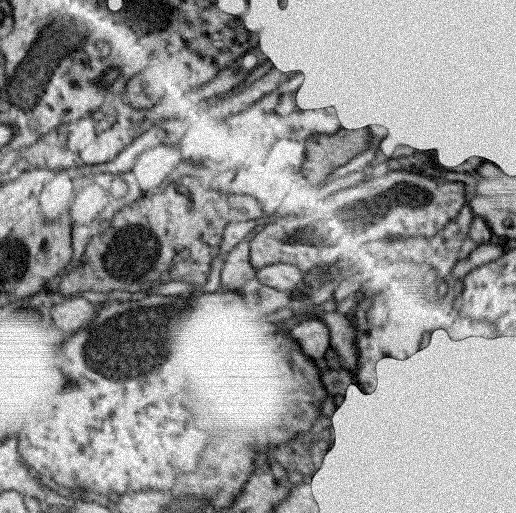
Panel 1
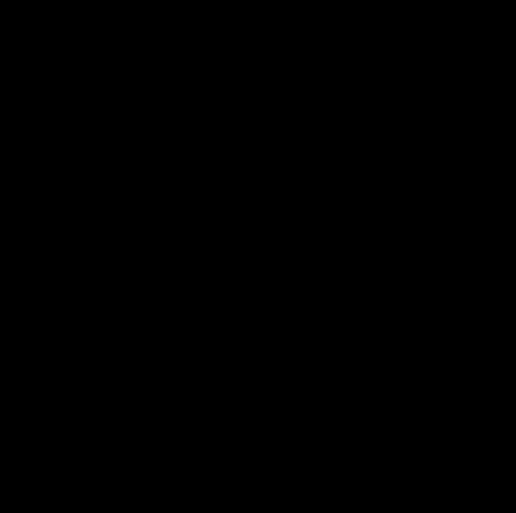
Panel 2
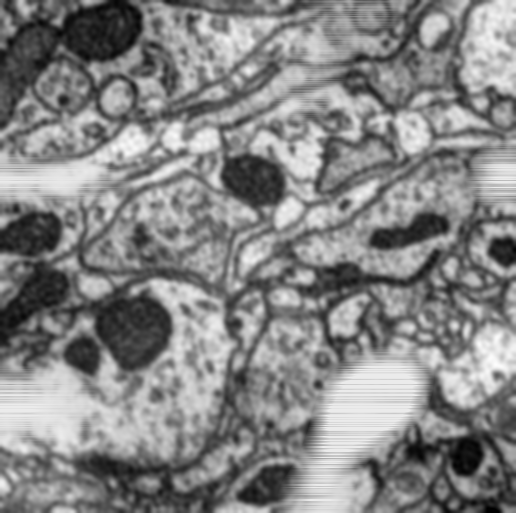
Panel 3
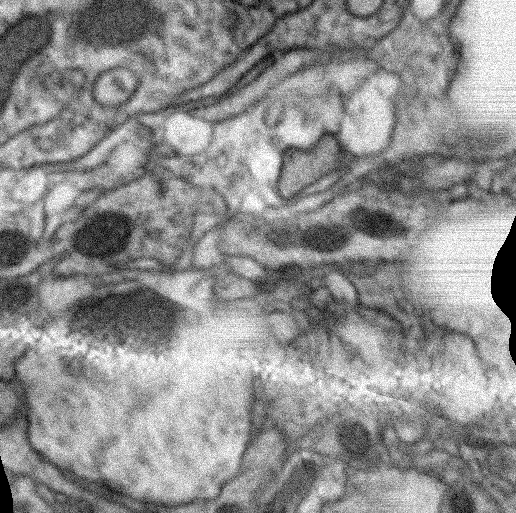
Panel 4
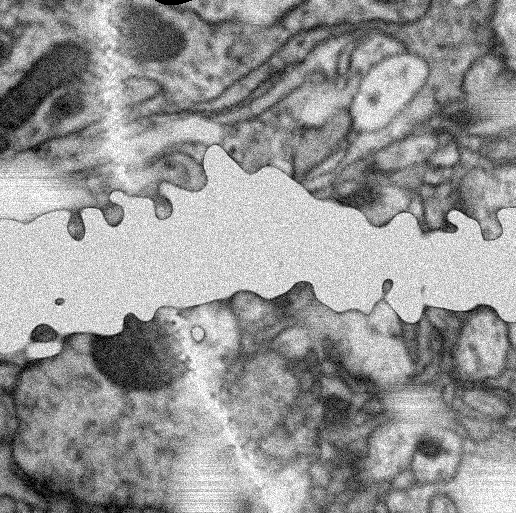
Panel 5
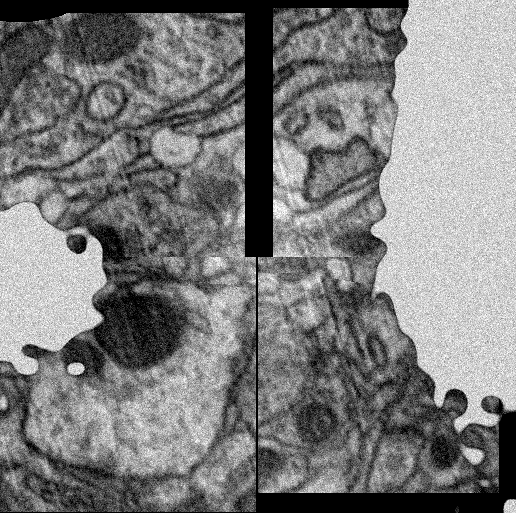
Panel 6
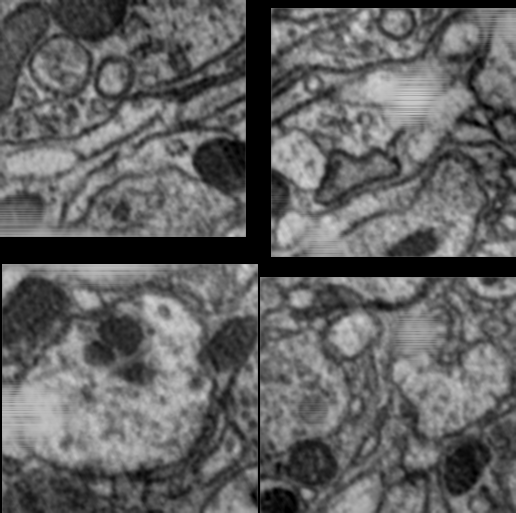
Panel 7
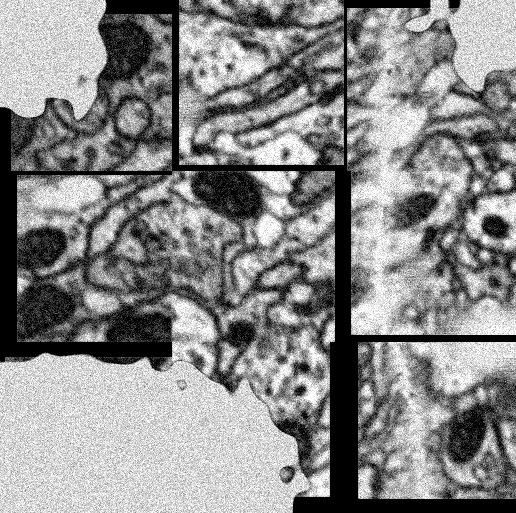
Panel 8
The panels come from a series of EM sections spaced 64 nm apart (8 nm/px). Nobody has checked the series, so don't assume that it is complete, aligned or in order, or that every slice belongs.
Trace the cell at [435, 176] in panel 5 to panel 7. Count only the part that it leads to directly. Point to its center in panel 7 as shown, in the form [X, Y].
[507, 227]

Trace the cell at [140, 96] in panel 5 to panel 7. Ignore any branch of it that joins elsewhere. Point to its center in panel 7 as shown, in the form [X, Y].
[113, 77]

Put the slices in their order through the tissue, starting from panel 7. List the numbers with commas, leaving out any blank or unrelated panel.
7, 8, 3, 6, 4, 1, 5

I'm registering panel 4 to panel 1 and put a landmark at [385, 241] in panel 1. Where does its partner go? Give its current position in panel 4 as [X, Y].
[349, 264]

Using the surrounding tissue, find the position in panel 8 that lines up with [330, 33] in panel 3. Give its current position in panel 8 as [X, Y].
[362, 47]

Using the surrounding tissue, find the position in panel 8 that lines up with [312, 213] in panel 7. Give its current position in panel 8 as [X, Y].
[288, 216]

